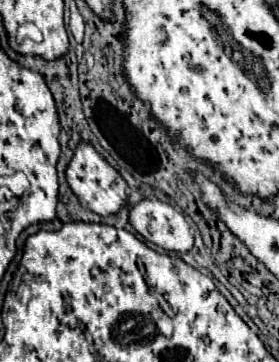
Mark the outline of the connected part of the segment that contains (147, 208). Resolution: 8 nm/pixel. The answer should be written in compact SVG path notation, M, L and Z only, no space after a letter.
M142 199L132 207L130 223L146 241L166 251L184 253L194 245L190 225L184 215L158 199Z

